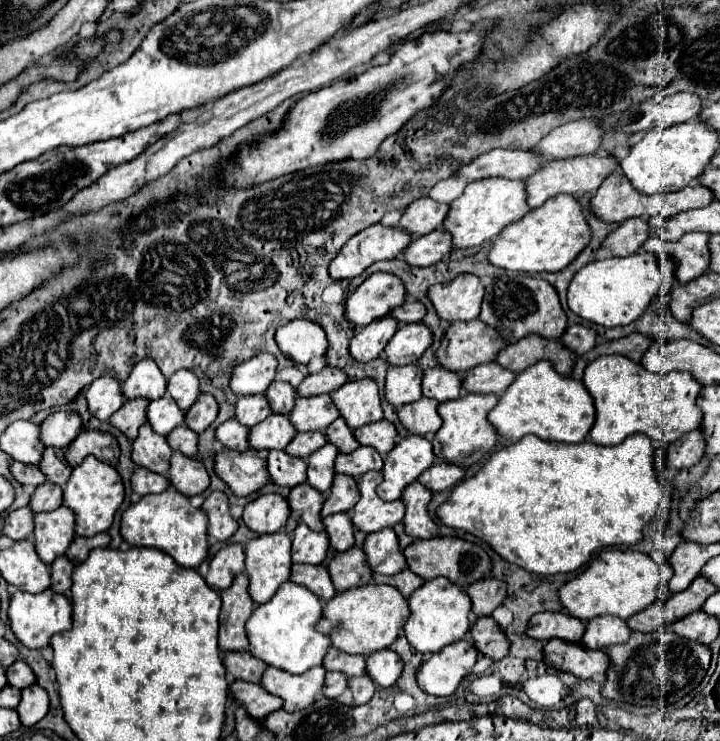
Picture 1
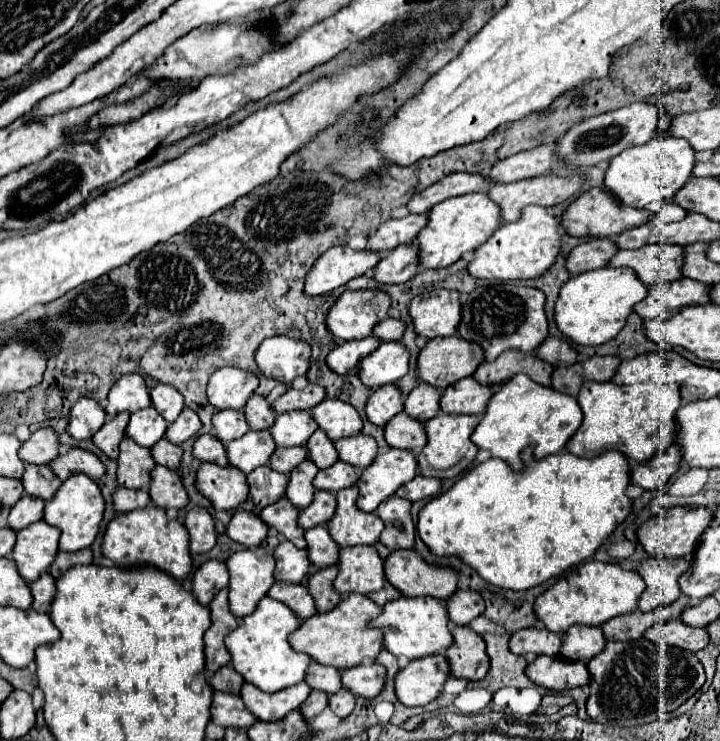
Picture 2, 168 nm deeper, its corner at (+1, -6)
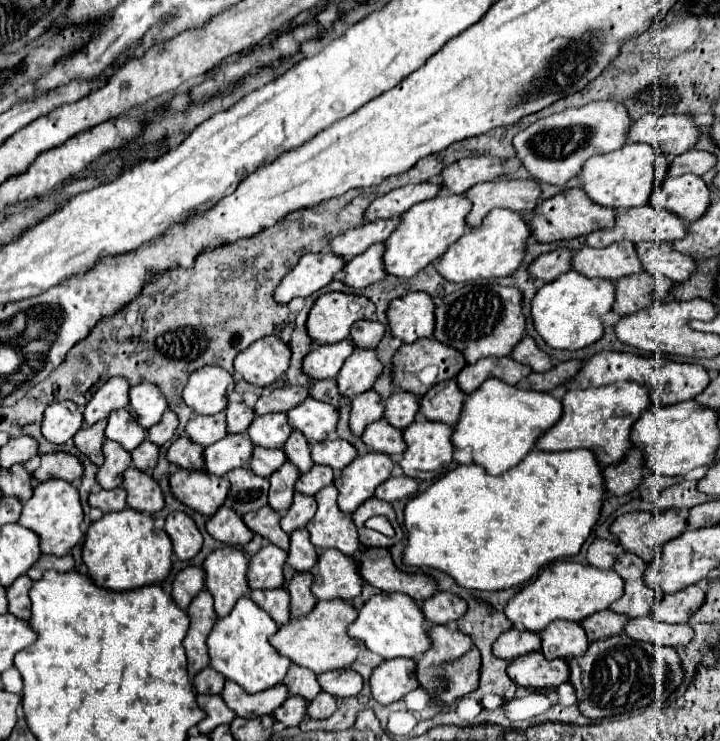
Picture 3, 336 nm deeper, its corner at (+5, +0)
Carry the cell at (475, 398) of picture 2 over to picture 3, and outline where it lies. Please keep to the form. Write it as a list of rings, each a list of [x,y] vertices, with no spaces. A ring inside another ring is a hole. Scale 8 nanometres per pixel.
[[[444,381],[434,385],[426,395],[420,397],[420,415],[424,415],[428,421],[438,421],[446,425],[456,425],[462,403],[466,395],[458,389],[456,381]]]

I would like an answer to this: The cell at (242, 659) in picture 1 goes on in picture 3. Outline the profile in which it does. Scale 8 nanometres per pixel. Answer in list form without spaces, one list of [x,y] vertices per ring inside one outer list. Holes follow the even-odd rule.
[[[206,667],[206,669],[202,669],[196,677],[194,677],[194,681],[192,681],[192,685],[194,685],[194,689],[196,689],[196,693],[210,693],[210,695],[218,695],[220,691],[222,691],[222,687],[224,687],[224,675],[222,673],[218,673],[218,671],[214,671],[212,667]]]

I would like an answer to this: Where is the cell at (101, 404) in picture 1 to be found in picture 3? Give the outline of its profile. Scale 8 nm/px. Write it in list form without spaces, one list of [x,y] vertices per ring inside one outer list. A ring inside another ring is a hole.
[[[58,401],[44,411],[42,435],[50,443],[66,443],[82,427],[82,411],[72,401]]]

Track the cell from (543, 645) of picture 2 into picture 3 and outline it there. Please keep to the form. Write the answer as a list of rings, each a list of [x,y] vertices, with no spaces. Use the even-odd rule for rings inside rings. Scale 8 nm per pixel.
[[[508,629],[504,631],[492,645],[492,653],[498,659],[512,661],[516,657],[522,657],[526,653],[538,651],[538,633],[526,631],[526,629]]]

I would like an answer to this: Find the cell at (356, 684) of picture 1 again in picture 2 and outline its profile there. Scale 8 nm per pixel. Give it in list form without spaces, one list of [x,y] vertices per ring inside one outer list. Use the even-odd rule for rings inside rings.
[[[340,689],[338,693],[330,695],[330,709],[332,709],[336,715],[348,717],[354,707],[356,707],[356,695],[350,693],[348,689]]]

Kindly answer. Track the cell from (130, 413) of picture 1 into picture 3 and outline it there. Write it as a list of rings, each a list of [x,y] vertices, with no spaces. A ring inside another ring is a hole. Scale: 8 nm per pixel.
[[[106,419],[98,421],[92,427],[82,427],[76,435],[74,435],[74,445],[80,453],[84,453],[94,465],[102,465],[104,455],[102,455],[102,443],[104,443],[104,427],[106,427]]]

